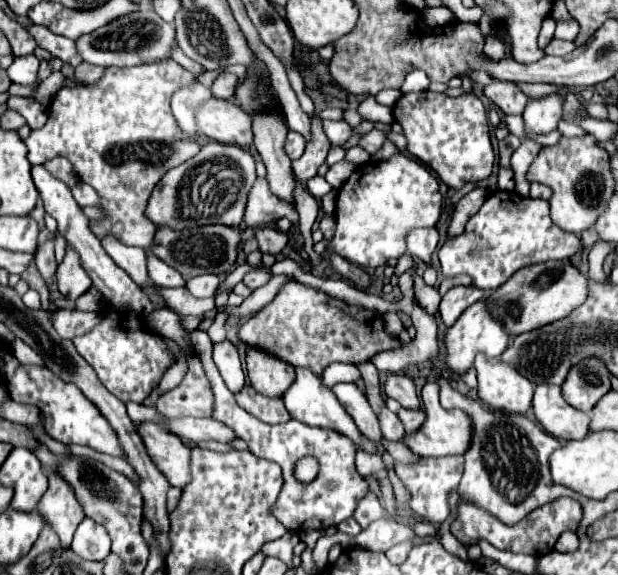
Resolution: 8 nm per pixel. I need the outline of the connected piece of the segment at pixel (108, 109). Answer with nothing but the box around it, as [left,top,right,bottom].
[24,59,200,287]

